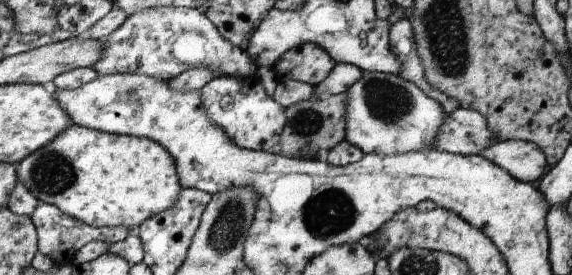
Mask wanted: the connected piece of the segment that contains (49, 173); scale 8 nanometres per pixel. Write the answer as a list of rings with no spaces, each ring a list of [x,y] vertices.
[[[70,124],[57,140],[16,164],[22,181],[40,201],[96,227],[139,228],[153,216],[173,209],[182,182],[175,158],[146,137],[115,135]]]

